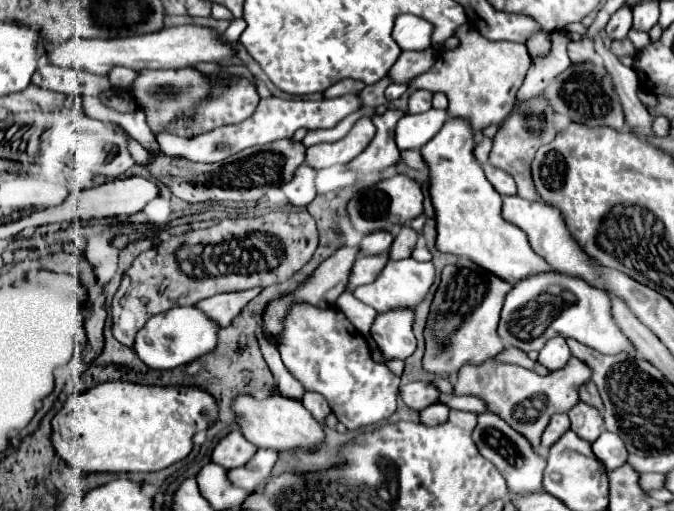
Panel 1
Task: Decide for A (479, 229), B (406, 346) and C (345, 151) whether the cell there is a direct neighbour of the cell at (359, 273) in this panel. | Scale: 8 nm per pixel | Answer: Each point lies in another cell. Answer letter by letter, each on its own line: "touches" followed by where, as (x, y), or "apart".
A: apart
B: apart
C: apart

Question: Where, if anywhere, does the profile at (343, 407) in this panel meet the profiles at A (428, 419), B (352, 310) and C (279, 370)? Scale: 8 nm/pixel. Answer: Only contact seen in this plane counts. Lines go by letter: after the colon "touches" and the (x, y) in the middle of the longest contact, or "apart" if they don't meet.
A: apart
B: touches (350, 321)
C: touches (289, 371)

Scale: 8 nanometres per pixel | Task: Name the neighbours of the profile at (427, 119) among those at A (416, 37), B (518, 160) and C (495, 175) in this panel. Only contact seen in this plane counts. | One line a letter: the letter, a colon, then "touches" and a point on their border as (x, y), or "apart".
A: apart
B: apart
C: apart

